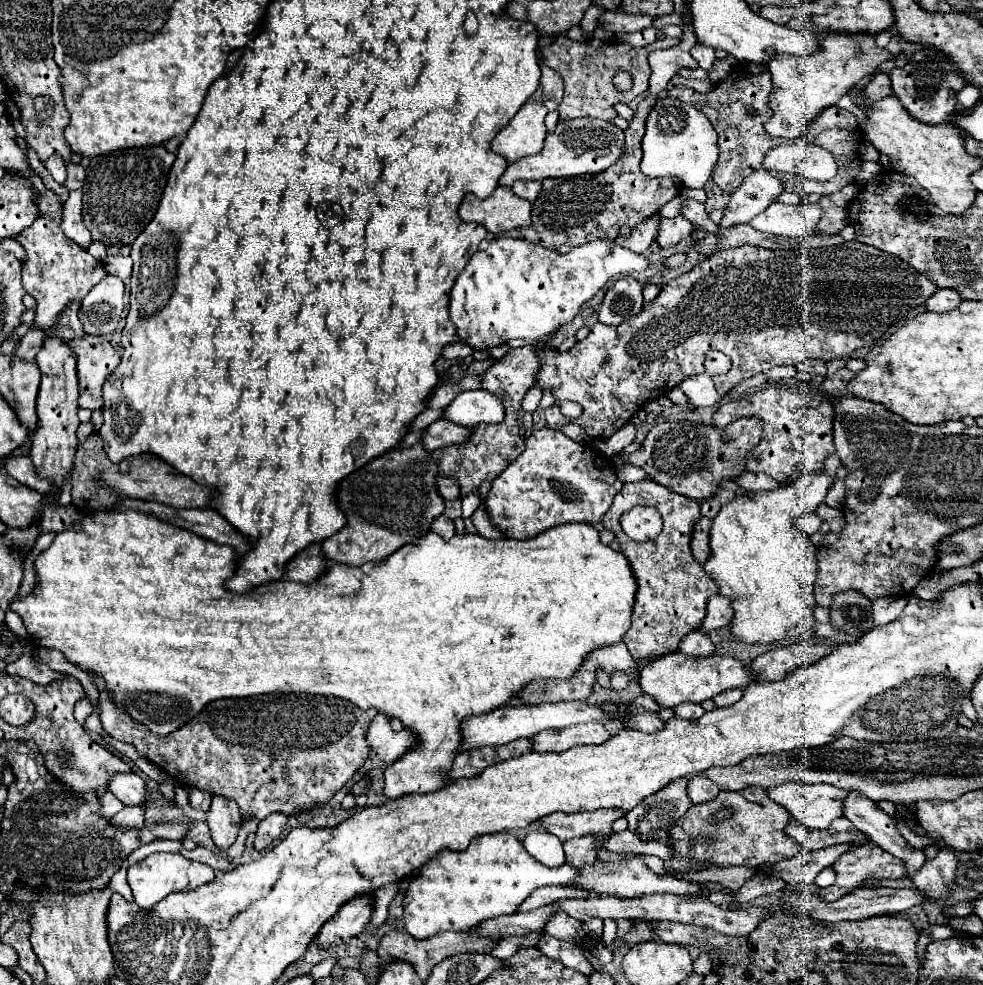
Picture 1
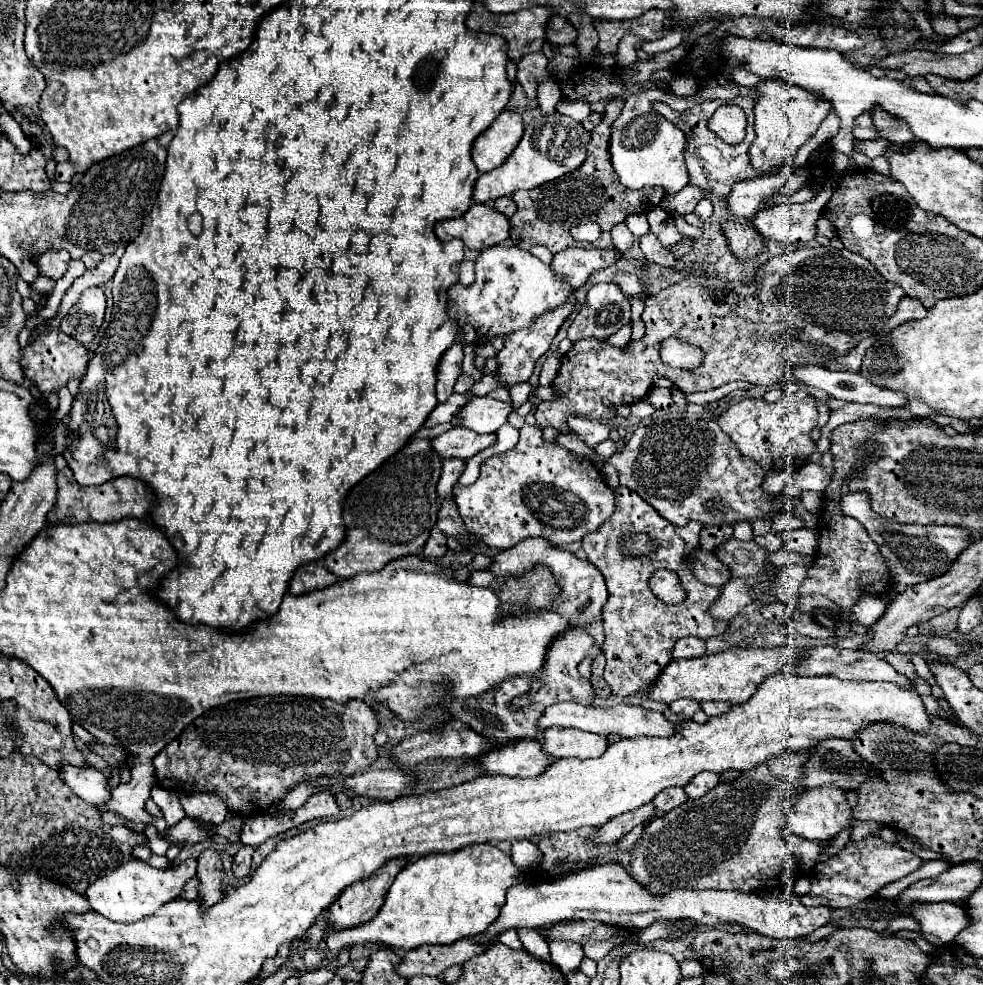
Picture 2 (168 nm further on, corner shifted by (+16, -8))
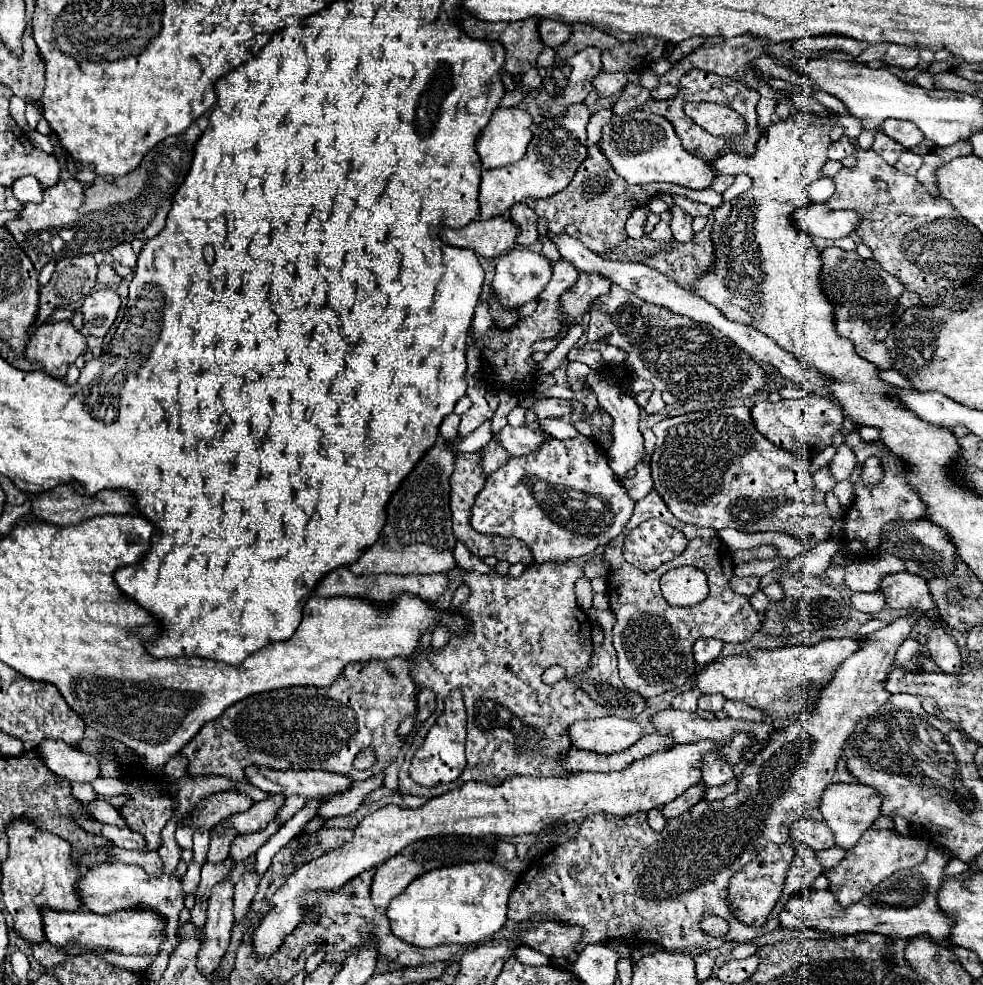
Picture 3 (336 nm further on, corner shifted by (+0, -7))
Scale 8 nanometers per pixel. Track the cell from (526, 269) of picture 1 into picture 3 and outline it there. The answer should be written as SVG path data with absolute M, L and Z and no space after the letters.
M528 247L512 249L506 255L498 257L496 275L492 281L492 289L494 289L492 295L494 295L494 301L500 303L504 309L514 311L526 303L538 301L540 293L544 291L544 287L548 285L550 279L552 279L552 263L544 255L540 255Z

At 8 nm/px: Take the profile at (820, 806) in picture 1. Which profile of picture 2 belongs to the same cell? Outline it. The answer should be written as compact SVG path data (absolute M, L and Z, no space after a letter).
M818 786L816 790L806 790L790 814L790 826L794 828L794 832L806 840L816 842L830 842L840 830L844 830L850 824L852 824L852 808L846 800L844 790L840 792L836 790L836 786Z

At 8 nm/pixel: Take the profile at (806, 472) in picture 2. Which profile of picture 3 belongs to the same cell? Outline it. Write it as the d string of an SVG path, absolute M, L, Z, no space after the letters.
M840 445L834 459L828 463L830 475L836 479L836 483L846 481L854 467L856 467L856 457L854 457L854 453L852 453L852 449L848 445Z

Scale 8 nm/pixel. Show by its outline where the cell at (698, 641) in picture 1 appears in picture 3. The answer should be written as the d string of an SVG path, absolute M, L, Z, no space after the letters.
M702 637L694 643L694 657L698 665L706 665L712 663L720 657L722 653L722 641L720 639L712 639L712 637Z

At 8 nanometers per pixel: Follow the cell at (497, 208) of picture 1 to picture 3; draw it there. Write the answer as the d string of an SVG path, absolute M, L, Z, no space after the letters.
M490 217L486 221L478 219L466 227L452 229L444 227L440 239L454 247L472 249L482 257L498 257L516 247L518 227L506 217Z

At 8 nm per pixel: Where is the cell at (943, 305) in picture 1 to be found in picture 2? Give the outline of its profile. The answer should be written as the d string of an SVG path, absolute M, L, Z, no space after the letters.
M902 298L902 302L898 302L898 306L896 306L896 312L892 314L892 318L888 320L888 330L892 330L894 326L900 326L900 324L904 324L904 322L908 322L908 320L916 320L916 318L924 318L924 314L926 314L928 310L918 302L918 300L914 300L914 298Z

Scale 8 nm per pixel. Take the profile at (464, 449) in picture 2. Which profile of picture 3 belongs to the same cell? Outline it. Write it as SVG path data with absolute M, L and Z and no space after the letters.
M504 427L502 431L492 433L492 439L502 445L510 457L518 457L538 449L540 441L544 441L546 435L534 433L528 427Z

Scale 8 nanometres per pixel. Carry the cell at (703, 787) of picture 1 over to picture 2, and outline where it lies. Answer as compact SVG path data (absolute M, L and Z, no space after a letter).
M700 772L688 782L688 786L684 790L690 798L700 798L700 796L708 794L708 790L712 790L718 782L720 782L720 776L716 772Z

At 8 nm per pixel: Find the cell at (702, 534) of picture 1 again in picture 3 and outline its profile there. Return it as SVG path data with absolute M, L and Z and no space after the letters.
M734 575L734 577L730 579L730 589L736 591L738 595L750 597L750 595L754 595L754 593L758 591L758 583L760 583L758 577L736 577L736 575Z

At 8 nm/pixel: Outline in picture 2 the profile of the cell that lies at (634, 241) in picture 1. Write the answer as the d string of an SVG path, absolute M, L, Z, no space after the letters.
M568 248L562 250L554 256L552 260L552 270L556 270L556 274L564 274L564 278L568 278L568 282L572 282L574 290L578 290L580 286L584 286L586 278L602 268L608 268L616 262L616 258L620 256L618 250L584 250L584 248Z

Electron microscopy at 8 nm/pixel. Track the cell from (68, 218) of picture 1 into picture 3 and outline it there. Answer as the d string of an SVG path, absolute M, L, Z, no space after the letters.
M92 255L62 259L46 287L40 289L40 317L36 327L42 325L56 307L78 305L96 285L96 263Z

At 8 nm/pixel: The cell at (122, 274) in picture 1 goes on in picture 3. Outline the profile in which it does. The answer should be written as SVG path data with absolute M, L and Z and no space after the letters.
M124 243L124 245L118 245L114 251L110 251L112 253L112 257L116 259L116 263L122 263L122 265L126 265L126 267L130 267L130 269L134 269L136 267L136 253L132 251L132 247L128 245L128 243Z

